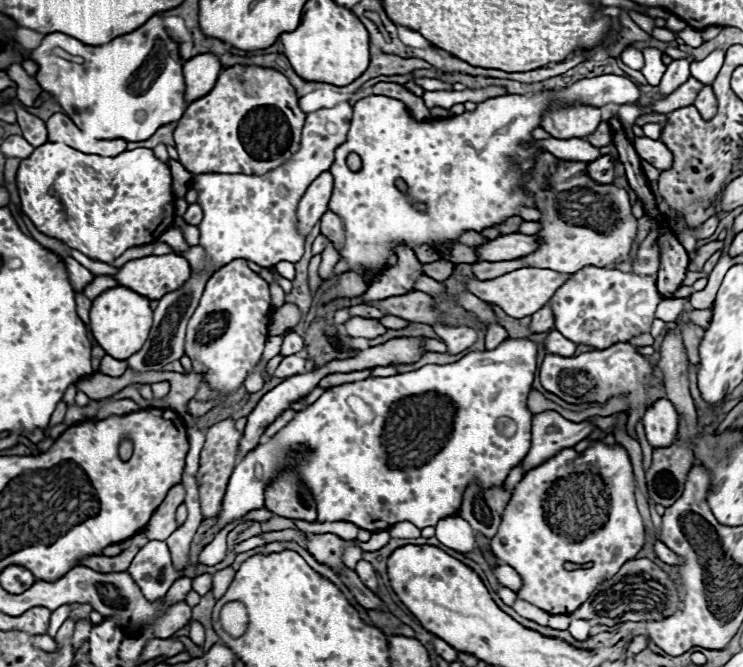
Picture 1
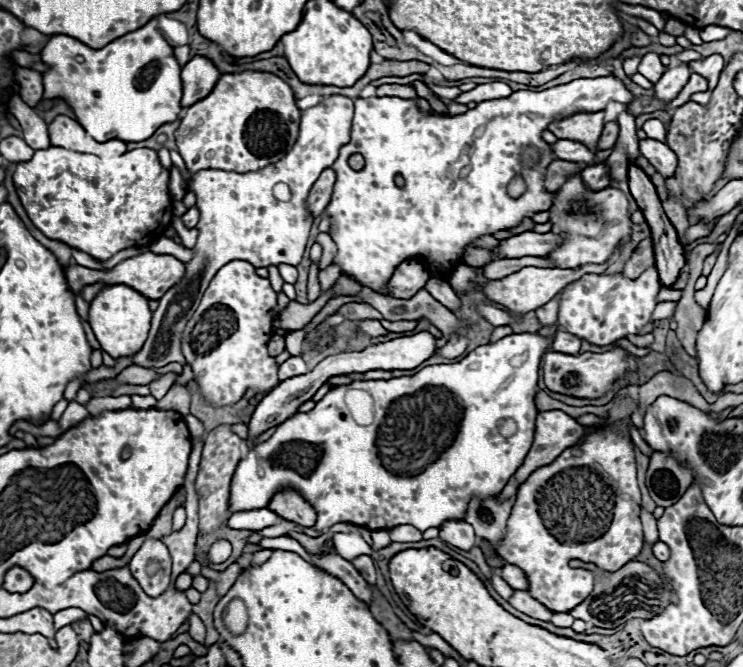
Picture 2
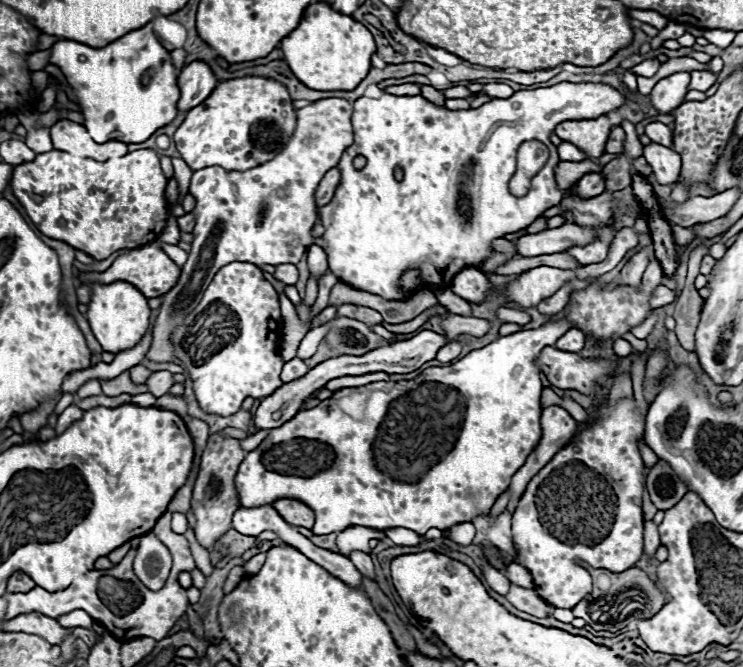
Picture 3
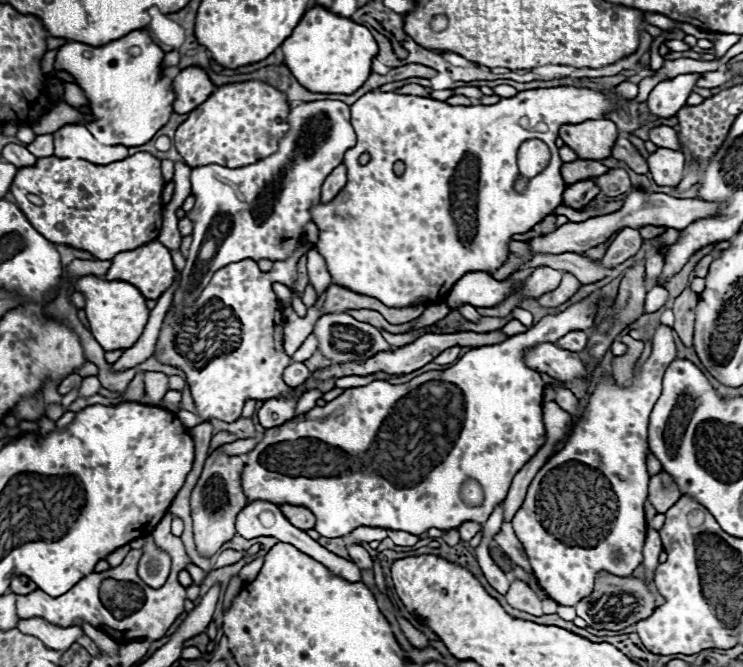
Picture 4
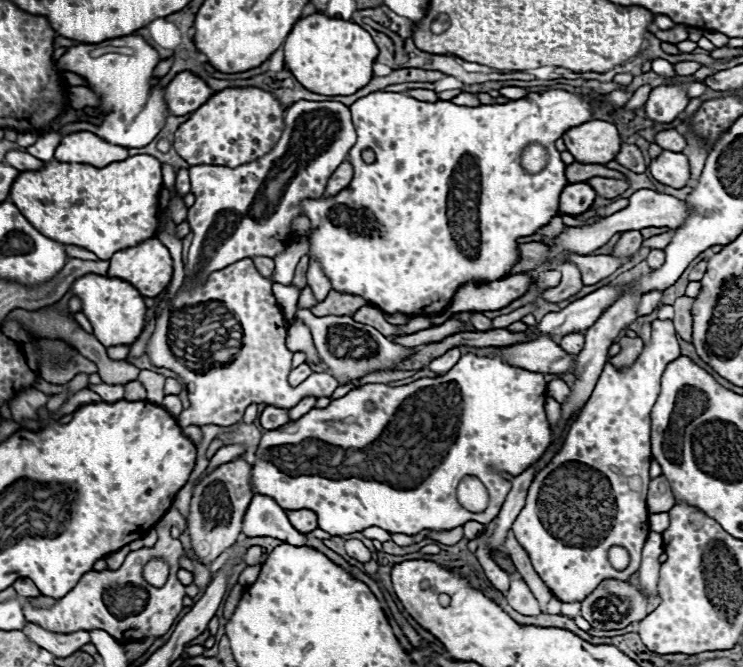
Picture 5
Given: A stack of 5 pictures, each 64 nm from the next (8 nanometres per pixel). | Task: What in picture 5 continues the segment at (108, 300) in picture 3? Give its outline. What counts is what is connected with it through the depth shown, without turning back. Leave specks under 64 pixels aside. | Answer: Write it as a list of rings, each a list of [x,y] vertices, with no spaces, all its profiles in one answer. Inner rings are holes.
[[[86,274],[80,276],[72,284],[72,294],[76,294],[82,302],[82,312],[90,320],[94,328],[94,336],[104,344],[104,346],[116,346],[116,344],[132,344],[138,334],[142,332],[144,326],[144,316],[146,316],[146,304],[140,292],[120,280],[120,278],[108,278],[108,276],[98,276],[98,274]]]

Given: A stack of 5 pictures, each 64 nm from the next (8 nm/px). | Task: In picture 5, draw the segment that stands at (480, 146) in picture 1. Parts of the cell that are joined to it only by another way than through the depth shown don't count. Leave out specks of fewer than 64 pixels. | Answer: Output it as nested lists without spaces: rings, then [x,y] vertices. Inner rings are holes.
[[[384,90],[372,92],[372,94],[356,100],[350,106],[352,122],[354,122],[356,132],[358,132],[358,142],[350,150],[350,162],[354,166],[352,182],[342,192],[338,192],[336,196],[302,202],[302,214],[312,224],[312,228],[308,232],[308,244],[310,244],[308,256],[320,264],[322,272],[330,278],[334,290],[338,290],[342,294],[358,294],[358,296],[366,298],[366,302],[370,302],[372,306],[378,306],[386,314],[410,314],[410,316],[440,314],[444,308],[450,306],[450,302],[454,300],[454,294],[460,290],[460,286],[464,286],[468,282],[476,282],[476,284],[478,282],[494,282],[494,280],[500,280],[502,276],[506,276],[518,264],[518,258],[520,258],[518,238],[536,234],[540,228],[544,228],[558,214],[558,198],[560,198],[560,192],[564,190],[564,186],[568,186],[568,180],[564,174],[566,164],[562,162],[560,152],[556,150],[554,142],[566,130],[580,126],[586,120],[590,120],[592,108],[594,106],[590,100],[586,100],[578,94],[570,94],[566,90],[546,90],[540,94],[530,92],[526,98],[520,98],[520,100],[512,100],[506,104],[490,104],[490,106],[482,104],[478,108],[456,106],[456,104],[444,102],[444,100],[420,102],[420,100],[410,98],[402,92],[384,92]],[[530,144],[540,144],[548,152],[548,164],[538,174],[528,174],[522,168],[522,152]],[[366,148],[372,148],[376,152],[374,164],[366,164],[362,160],[360,154]]]

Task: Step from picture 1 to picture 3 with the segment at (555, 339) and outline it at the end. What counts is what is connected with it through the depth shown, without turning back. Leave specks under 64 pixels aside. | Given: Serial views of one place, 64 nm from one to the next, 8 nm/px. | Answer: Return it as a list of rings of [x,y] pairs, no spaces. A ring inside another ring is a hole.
[[[572,328],[572,330],[568,330],[564,336],[558,338],[556,348],[580,352],[582,346],[584,346],[584,342],[586,342],[586,334],[582,334],[582,330],[578,330],[578,328]]]

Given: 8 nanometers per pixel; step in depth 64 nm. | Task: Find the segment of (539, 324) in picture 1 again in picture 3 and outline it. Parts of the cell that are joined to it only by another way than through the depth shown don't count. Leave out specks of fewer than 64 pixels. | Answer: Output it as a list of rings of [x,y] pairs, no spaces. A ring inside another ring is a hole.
[[[566,282],[566,284],[564,284],[560,290],[556,290],[550,298],[542,300],[542,302],[538,304],[538,310],[540,310],[542,314],[546,314],[546,316],[552,316],[552,314],[562,312],[562,308],[566,306],[566,302],[568,302],[568,298],[570,298],[570,290],[574,290],[574,288],[572,288],[572,282]]]

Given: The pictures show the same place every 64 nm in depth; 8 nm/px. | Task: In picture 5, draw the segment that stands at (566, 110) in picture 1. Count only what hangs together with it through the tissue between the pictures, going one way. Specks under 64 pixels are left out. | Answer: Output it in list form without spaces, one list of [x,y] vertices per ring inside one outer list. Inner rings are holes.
[[[604,120],[584,122],[570,128],[562,138],[580,164],[606,164],[614,160],[614,154],[618,154],[622,144],[616,126]]]

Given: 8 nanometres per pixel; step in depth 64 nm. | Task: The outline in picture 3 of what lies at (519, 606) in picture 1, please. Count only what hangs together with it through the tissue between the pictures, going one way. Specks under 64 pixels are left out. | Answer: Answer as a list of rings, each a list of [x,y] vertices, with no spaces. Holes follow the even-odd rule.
[[[510,586],[510,592],[506,594],[508,602],[526,612],[526,614],[532,614],[532,616],[538,616],[538,618],[546,618],[548,612],[546,612],[546,602],[542,602],[542,598],[538,598],[538,594],[534,590],[528,590],[528,588],[522,588],[522,586]]]

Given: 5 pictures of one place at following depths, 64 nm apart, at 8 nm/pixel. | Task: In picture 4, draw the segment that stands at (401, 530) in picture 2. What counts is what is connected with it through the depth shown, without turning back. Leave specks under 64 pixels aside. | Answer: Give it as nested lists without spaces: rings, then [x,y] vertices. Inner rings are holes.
[[[388,530],[388,538],[398,546],[414,546],[420,540],[418,536],[408,534],[408,532],[400,532],[400,530]]]

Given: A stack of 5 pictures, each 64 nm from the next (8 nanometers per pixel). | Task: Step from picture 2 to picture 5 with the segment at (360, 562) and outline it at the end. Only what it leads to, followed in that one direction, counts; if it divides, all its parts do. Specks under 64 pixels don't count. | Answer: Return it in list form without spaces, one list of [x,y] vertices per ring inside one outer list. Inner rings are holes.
[[[356,538],[346,540],[344,548],[346,548],[348,556],[356,558],[358,562],[368,562],[368,560],[370,560],[370,550],[368,550],[368,548],[366,548],[366,546],[364,546],[360,540],[356,540]]]

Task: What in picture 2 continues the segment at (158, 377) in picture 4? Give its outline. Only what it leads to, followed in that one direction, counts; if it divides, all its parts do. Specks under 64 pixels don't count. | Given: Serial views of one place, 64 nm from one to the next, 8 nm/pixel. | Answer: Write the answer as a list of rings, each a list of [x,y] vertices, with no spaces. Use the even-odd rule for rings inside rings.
[[[168,372],[168,374],[162,374],[160,378],[156,378],[156,380],[152,380],[148,386],[150,386],[150,392],[152,392],[152,396],[156,398],[156,400],[160,400],[170,388],[172,388],[172,384],[174,384],[174,380],[176,380],[176,374],[174,372]]]

